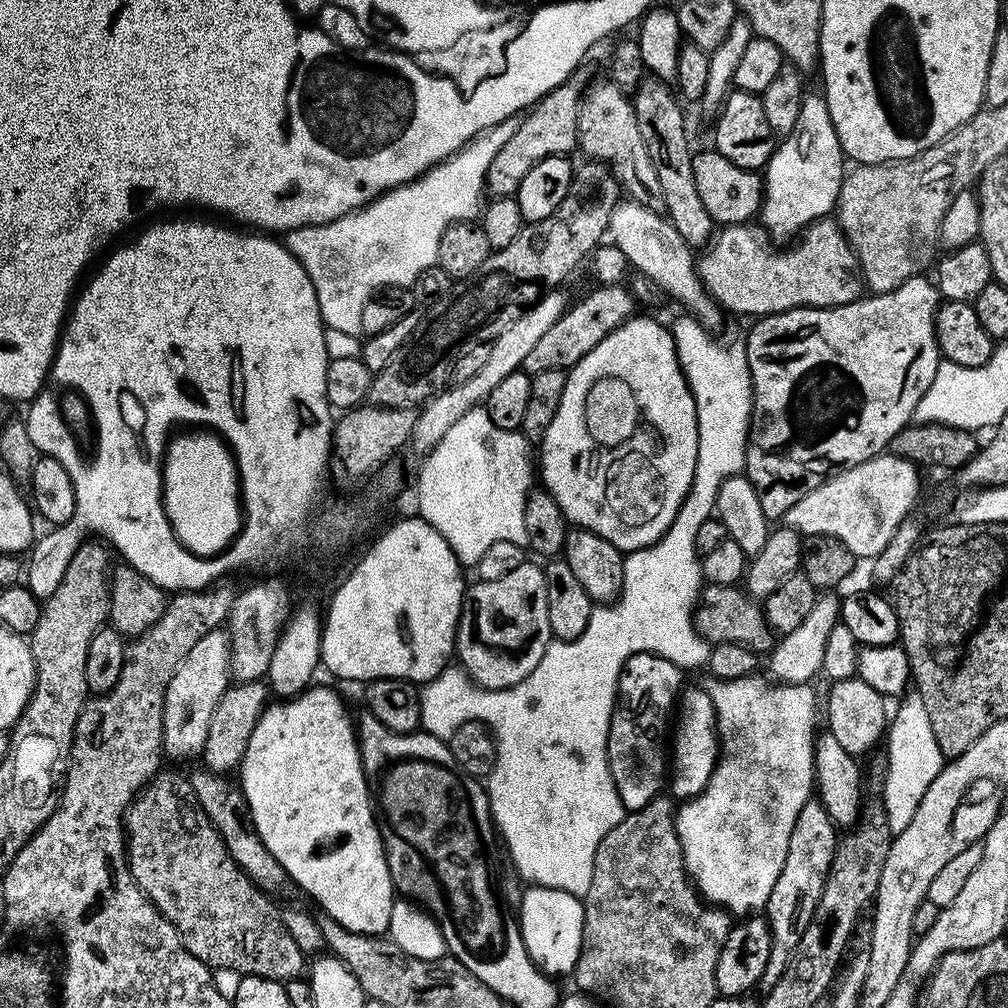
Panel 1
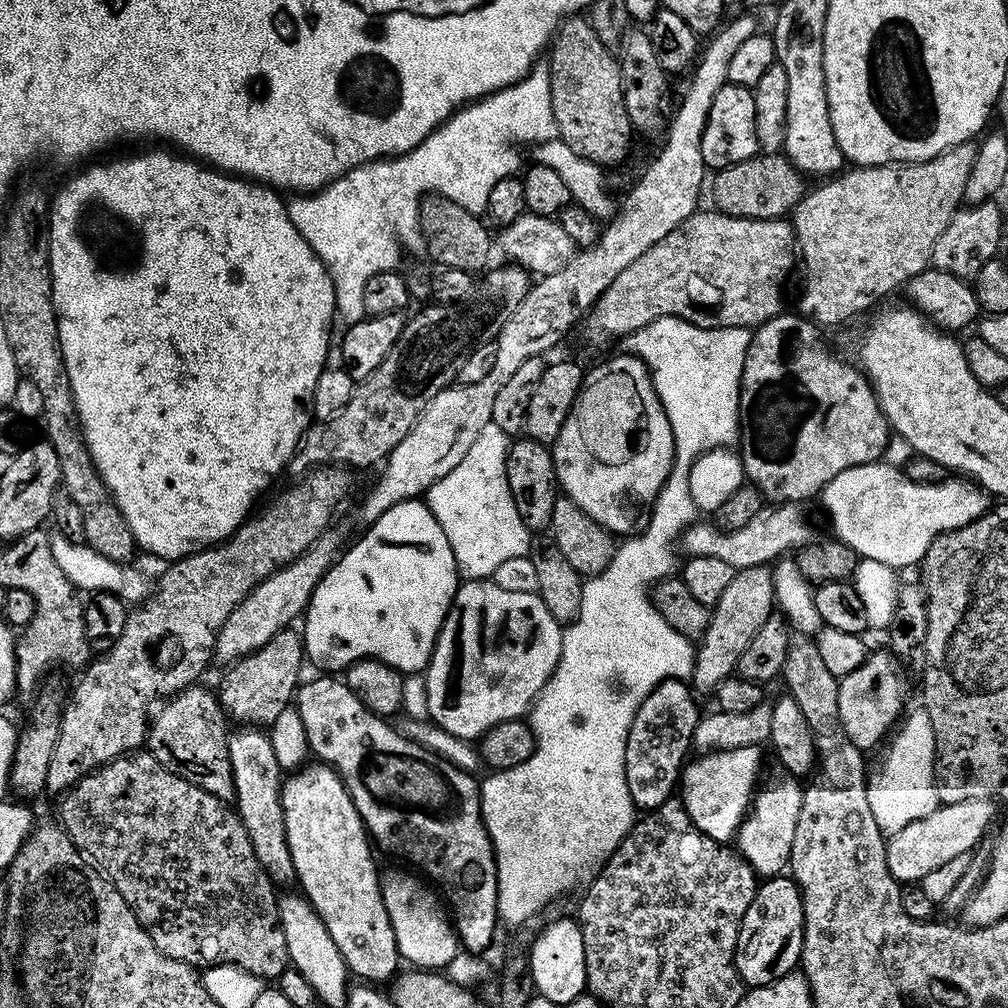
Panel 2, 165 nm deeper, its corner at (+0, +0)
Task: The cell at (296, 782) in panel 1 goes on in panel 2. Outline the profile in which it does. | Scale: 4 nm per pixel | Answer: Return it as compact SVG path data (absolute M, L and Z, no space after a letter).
M312 762L293 771L289 776L292 777L289 780L287 777L280 789L280 801L284 811L290 858L294 858L296 880L304 887L303 895L322 918L326 930L330 930L330 938L334 938L353 977L361 976L359 979L364 982L391 981L397 975L396 963L401 963L402 957L396 948L394 930L390 926L390 918L382 902L381 879L378 872L376 876L376 864L372 861L373 845L370 843L362 818L346 786L340 781L340 775L327 764Z

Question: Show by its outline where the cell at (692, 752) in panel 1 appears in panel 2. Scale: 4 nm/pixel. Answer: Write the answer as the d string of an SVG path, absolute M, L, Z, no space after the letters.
M759 747L722 748L697 755L696 761L693 759L685 763L678 785L679 791L684 791L684 808L690 814L694 826L698 826L698 830L711 840L731 841L747 816L761 779L760 751Z

